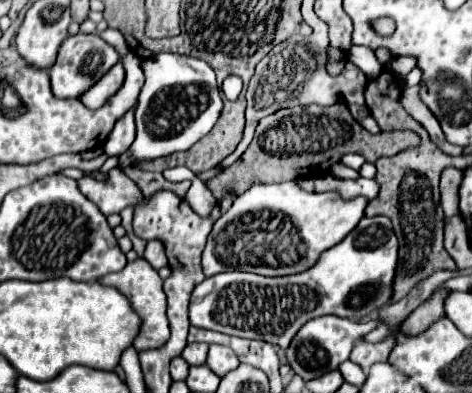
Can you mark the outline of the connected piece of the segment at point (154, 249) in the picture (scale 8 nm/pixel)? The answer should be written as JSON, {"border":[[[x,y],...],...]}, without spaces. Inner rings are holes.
{"border":[[[157,240],[147,242],[143,258],[145,258],[145,260],[147,260],[155,270],[157,270],[157,268],[167,266],[167,258],[165,258],[165,254],[163,254],[163,244],[161,244],[161,242],[157,242]]]}

